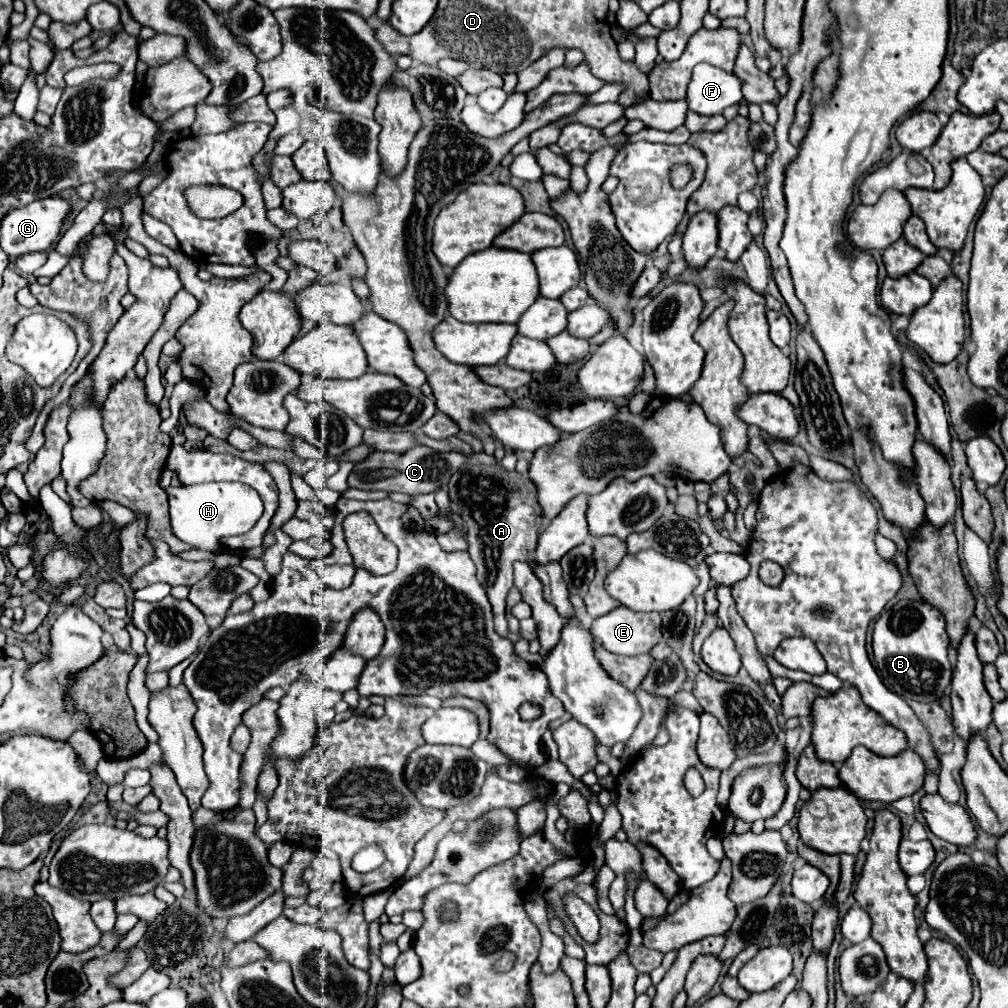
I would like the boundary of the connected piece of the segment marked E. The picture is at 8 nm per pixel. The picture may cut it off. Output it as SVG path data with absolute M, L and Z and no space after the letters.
M625 606L595 618L593 636L613 654L639 656L651 652L661 640L661 616L657 612L633 612Z

